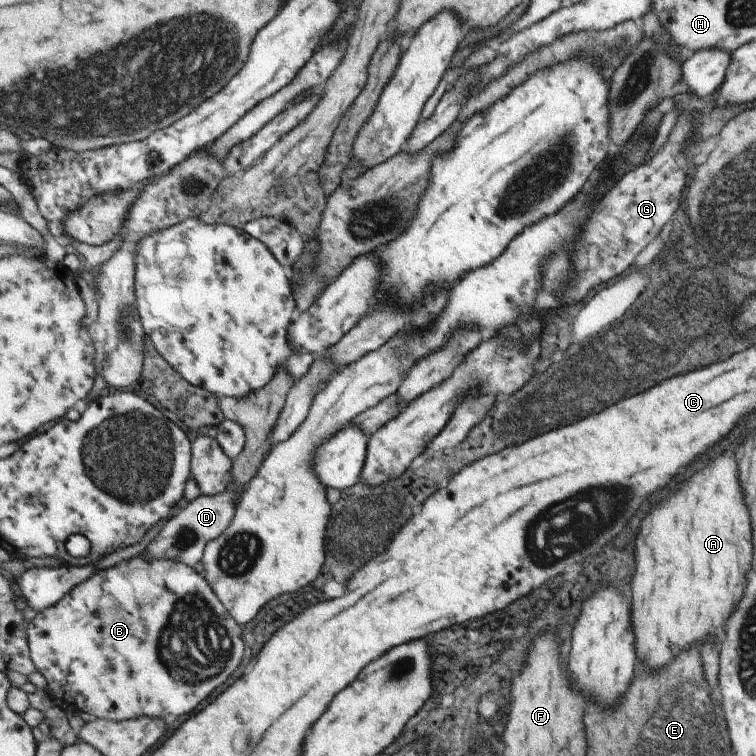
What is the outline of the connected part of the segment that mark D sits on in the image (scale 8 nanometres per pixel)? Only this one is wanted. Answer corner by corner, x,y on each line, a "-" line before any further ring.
231,480
221,492
213,496
199,495
163,524
157,536
147,544
142,553
146,557
171,559
181,561
188,567
195,566
202,557
204,546
229,526
237,501
236,486
231,483

